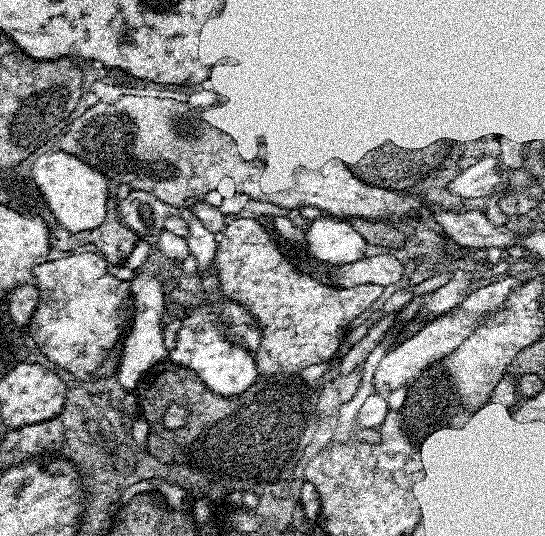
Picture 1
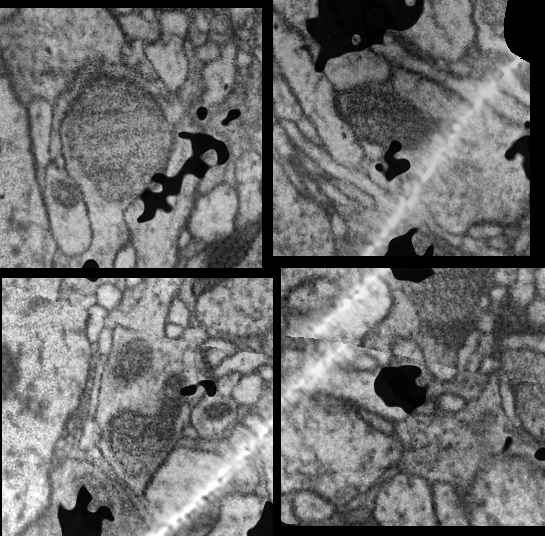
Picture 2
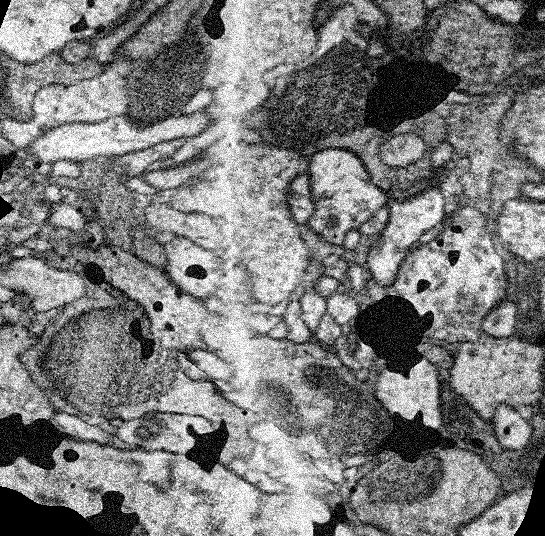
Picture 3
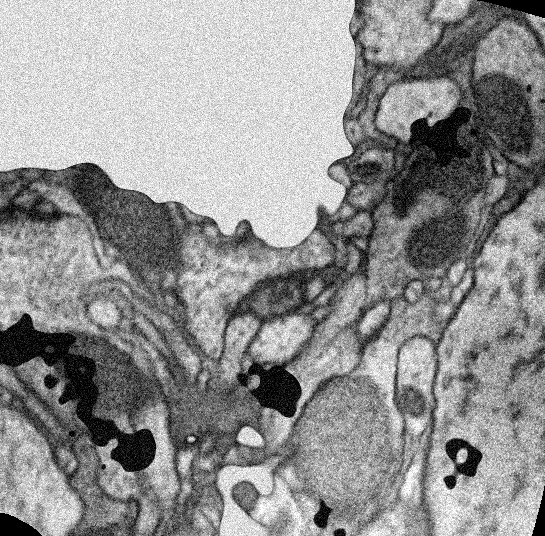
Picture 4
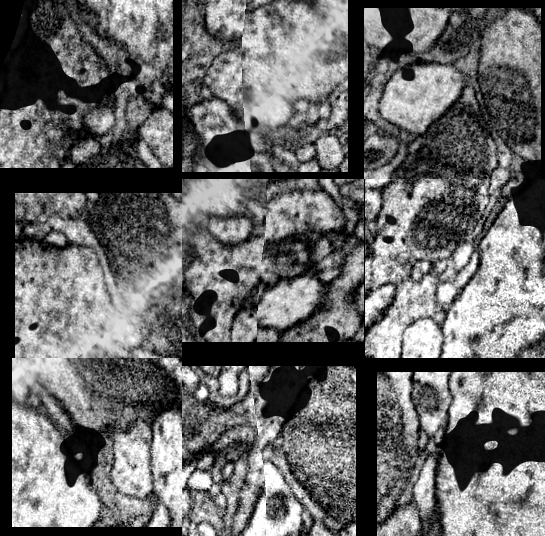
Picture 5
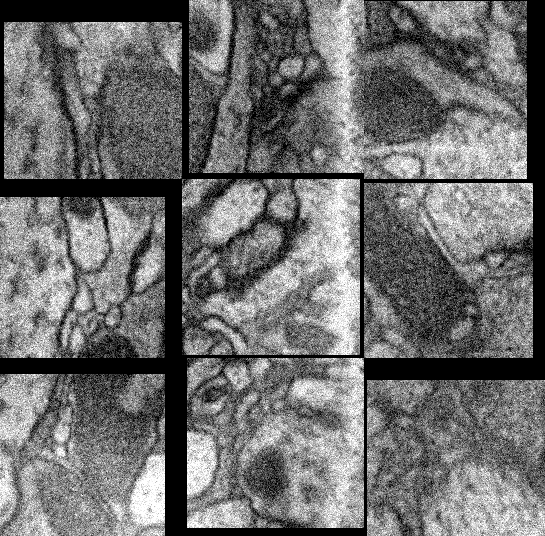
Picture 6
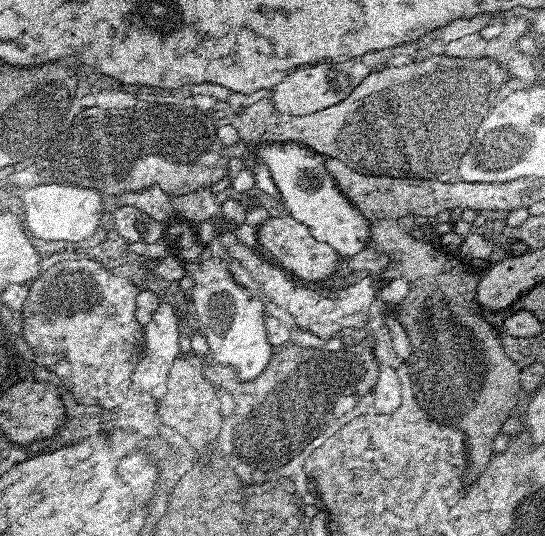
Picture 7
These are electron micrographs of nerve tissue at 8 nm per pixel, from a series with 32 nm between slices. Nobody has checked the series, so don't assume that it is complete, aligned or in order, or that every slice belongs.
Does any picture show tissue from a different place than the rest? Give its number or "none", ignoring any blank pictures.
none

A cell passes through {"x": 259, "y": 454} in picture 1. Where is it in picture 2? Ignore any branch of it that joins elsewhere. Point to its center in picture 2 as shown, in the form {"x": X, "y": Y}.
{"x": 440, "y": 284}

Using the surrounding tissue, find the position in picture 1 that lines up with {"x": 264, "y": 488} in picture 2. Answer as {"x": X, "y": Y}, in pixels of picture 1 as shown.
{"x": 55, "y": 256}

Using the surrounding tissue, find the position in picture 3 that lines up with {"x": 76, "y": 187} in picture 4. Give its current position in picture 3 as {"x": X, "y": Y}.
{"x": 346, "y": 49}

